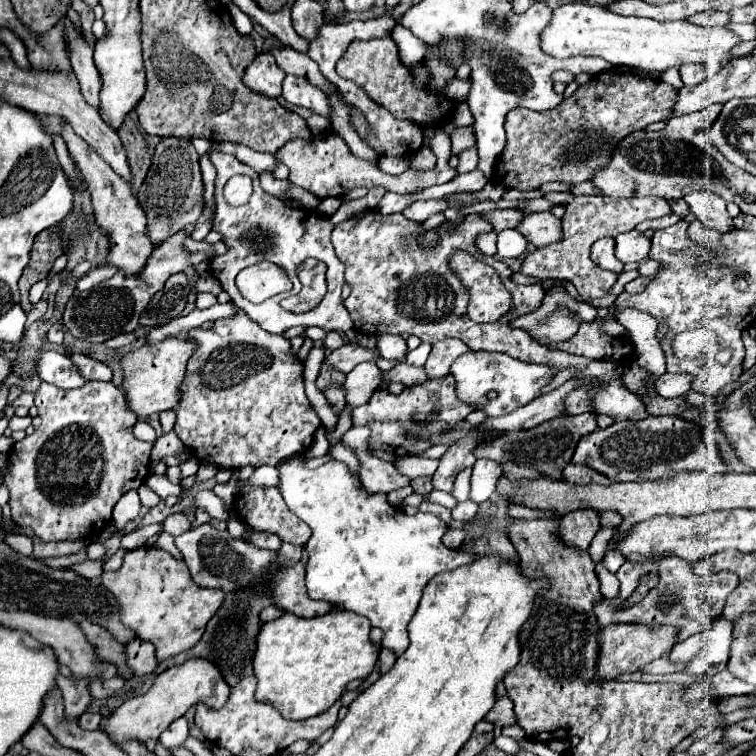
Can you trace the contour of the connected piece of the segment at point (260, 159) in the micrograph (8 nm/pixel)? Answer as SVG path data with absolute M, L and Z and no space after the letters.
M219 144L223 148L223 152L227 154L233 154L239 162L251 166L257 174L263 174L263 172L275 172L275 166L277 166L277 158L273 158L273 154L263 154L263 152L255 152L247 146L241 146L241 144Z

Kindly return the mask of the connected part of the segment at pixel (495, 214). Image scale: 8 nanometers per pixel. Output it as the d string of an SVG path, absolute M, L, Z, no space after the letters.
M493 210L493 212L485 212L485 218L493 224L493 232L499 234L501 230L507 228L517 228L517 224L523 220L523 212L521 210Z

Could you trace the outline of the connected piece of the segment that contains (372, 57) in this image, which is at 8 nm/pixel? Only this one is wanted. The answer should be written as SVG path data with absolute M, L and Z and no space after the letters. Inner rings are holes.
M387 34L387 36L371 38L371 40L353 40L349 44L347 52L339 58L337 72L339 72L339 76L353 80L357 86L361 86L369 94L369 98L373 98L379 106L383 106L385 110L395 114L395 118L417 122L421 128L425 128L427 124L431 124L433 128L441 128L441 126L449 124L453 110L455 110L453 102L445 94L447 82L455 78L455 68L445 58L441 58L439 46L427 46L423 64L429 72L429 84L425 88L417 90L413 84L411 70L399 60L397 44L393 42L391 34ZM437 108L439 108L439 116L435 116Z

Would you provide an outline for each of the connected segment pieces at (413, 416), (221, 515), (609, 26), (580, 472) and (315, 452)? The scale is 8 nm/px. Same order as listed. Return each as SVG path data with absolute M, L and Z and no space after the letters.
M445 376L439 380L429 380L425 384L407 386L401 394L391 394L389 390L375 390L369 404L353 408L353 426L367 426L371 428L371 448L373 450L385 450L393 452L397 456L419 456L433 444L427 440L417 440L413 436L407 436L409 430L403 430L403 426L397 424L409 424L409 422L445 422L447 428L455 426L467 416L467 408L463 410L463 402L459 402L455 394L455 378Z
M199 490L195 497L195 507L203 508L212 518L225 522L230 519L229 511L225 509L222 500L212 490Z
M579 2L555 8L551 22L541 34L541 48L553 58L597 56L613 66L631 66L659 72L683 64L725 66L725 62L731 62L735 58L731 56L731 50L737 44L741 44L741 38L729 28L703 28L687 20L657 22L651 18L617 16L607 12L605 8L585 6Z
M567 464L563 470L563 476L573 482L573 484L601 484L601 486L609 486L611 480L595 470L591 470L589 466L579 466L579 464Z
M320 426L314 436L313 444L311 448L306 452L307 458L319 458L323 456L323 453L327 453L329 449L329 442L326 438L326 430L324 426Z

